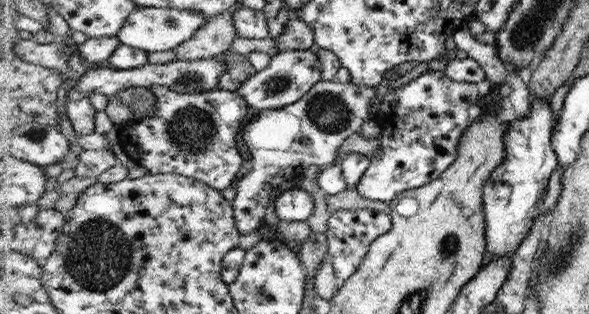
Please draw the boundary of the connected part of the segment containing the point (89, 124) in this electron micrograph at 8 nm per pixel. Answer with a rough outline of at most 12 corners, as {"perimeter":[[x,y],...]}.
{"perimeter":[[78,87],[67,115],[78,135],[96,134],[97,109]]}

